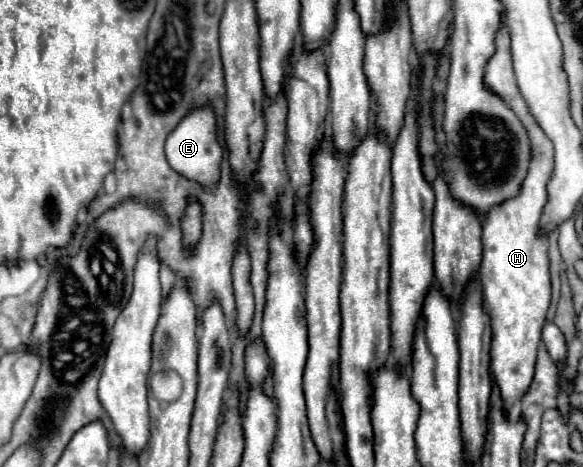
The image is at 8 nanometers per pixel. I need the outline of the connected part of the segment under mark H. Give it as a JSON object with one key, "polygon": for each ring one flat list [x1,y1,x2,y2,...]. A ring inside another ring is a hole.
{"polygon":[[507,22,497,30,495,54,485,64,483,82,487,90,499,98,517,114,525,126,531,142,531,160,527,176,521,182,517,196,491,206,483,216,483,260,479,278,483,286,483,306,491,316,493,342,491,342,491,374,501,388,501,398,509,410,515,398,529,388,537,348,541,342,541,328,551,302,551,276,549,276,549,246,547,236,541,234,541,216,547,204,547,182,553,174,553,144,539,128,535,116,529,112,525,98,521,96,511,62,511,34]]}

